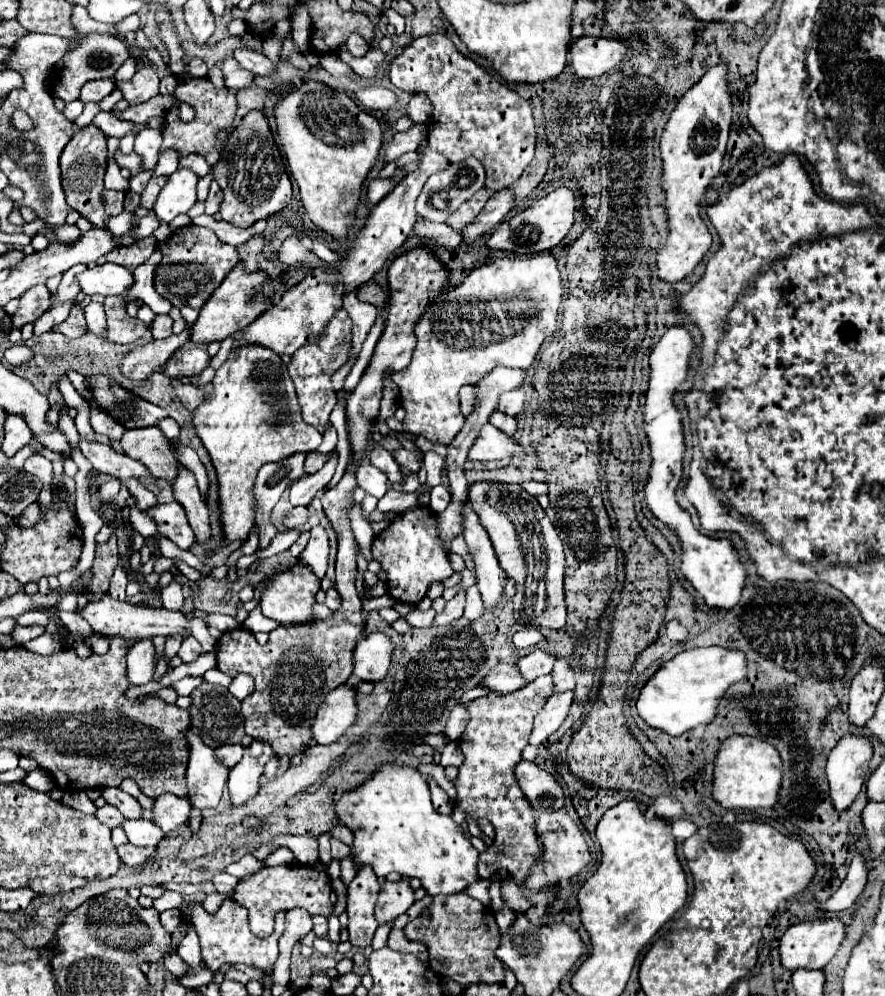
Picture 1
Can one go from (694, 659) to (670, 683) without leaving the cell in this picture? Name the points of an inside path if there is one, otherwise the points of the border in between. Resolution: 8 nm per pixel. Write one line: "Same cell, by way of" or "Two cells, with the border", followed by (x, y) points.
Same cell, by way of (682, 672)

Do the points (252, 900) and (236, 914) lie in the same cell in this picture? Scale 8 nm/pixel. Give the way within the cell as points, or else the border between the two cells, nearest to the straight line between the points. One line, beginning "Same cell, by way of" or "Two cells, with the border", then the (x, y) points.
Two cells, with the border (233, 899), (248, 910), (250, 929), (260, 937), (268, 936), (272, 933), (274, 917), (277, 912), (285, 911), (286, 913)

